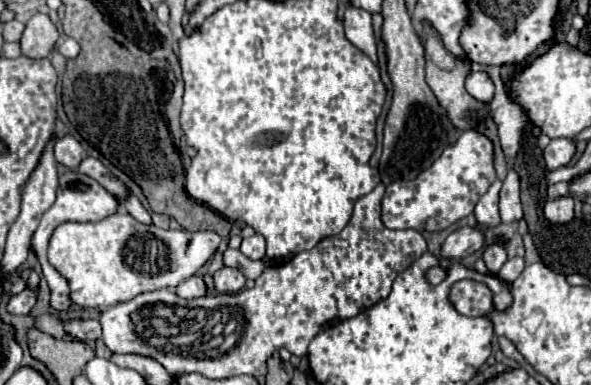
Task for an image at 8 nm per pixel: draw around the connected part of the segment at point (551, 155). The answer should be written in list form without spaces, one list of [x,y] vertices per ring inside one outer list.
[[[555,138],[547,144],[545,148],[545,164],[549,170],[561,168],[565,164],[569,164],[571,156],[575,152],[575,144],[569,138]]]

